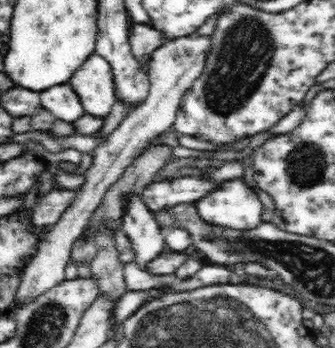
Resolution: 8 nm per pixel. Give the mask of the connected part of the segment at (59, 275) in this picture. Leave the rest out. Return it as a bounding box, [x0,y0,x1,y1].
[16,34,212,306]

